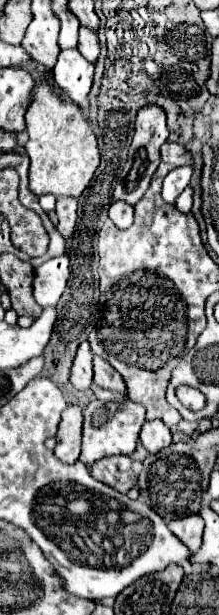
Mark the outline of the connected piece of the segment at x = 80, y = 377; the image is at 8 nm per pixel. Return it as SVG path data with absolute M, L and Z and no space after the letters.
M83 341L77 349L77 355L73 359L73 367L71 367L71 385L75 389L89 389L89 385L93 383L93 367L91 367L91 347L89 341Z

